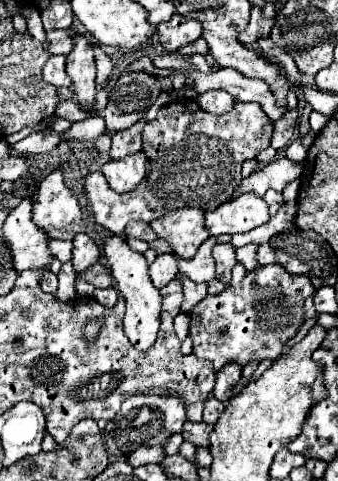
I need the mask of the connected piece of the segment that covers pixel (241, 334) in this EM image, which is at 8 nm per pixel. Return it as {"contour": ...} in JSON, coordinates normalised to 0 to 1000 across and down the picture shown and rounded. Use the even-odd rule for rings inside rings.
{"contour":[[[825,547],[808,551],[766,551],[760,559],[737,563],[725,580],[695,597],[666,597],[666,605],[642,613],[612,613],[559,647],[559,701],[571,705],[571,734],[589,746],[624,751],[630,767],[648,771],[672,755],[707,755],[713,763],[743,751],[778,751],[778,746],[825,746],[837,734],[837,721],[855,705],[867,705],[879,692],[867,692],[867,672],[896,667],[896,634],[902,622],[932,609],[932,597],[908,580],[908,572],[861,572],[849,568]]]}

